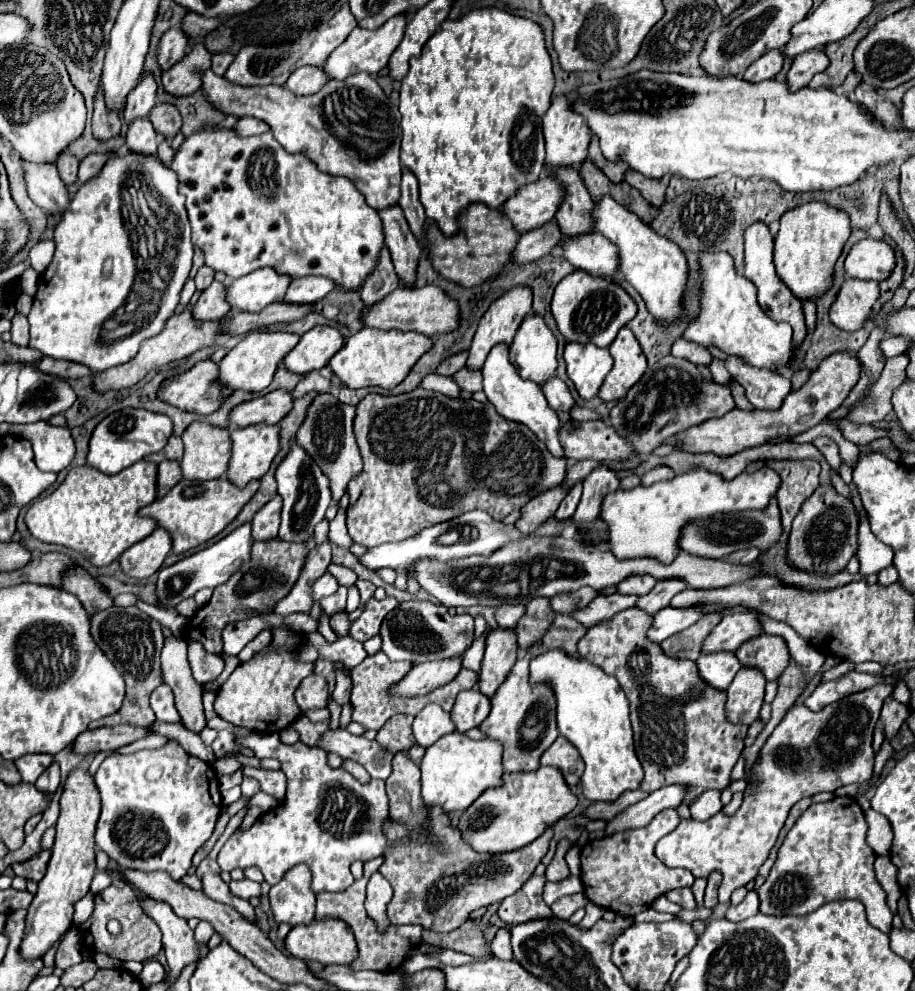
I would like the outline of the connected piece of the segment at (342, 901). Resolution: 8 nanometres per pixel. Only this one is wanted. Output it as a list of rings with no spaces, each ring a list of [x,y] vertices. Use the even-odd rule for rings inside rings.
[[[378,857],[376,860],[370,860],[364,864],[364,878],[354,882],[350,888],[342,890],[342,892],[320,892],[316,898],[316,920],[324,920],[324,918],[340,918],[342,922],[346,922],[358,942],[358,958],[350,964],[350,968],[354,972],[358,970],[378,970],[378,972],[390,972],[390,970],[398,970],[404,962],[404,958],[408,958],[408,954],[418,948],[422,944],[422,928],[420,926],[388,926],[384,932],[378,932],[376,922],[366,914],[364,910],[364,898],[366,898],[366,884],[370,880],[370,876],[380,868],[384,858]]]

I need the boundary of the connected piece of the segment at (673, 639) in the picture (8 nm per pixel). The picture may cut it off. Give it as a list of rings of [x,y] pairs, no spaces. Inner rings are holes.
[[[718,612],[706,614],[696,624],[692,624],[690,628],[686,628],[686,630],[670,636],[668,640],[664,640],[660,646],[668,656],[696,660],[700,656],[700,644],[704,644],[708,632],[712,632],[712,628],[720,620],[722,620],[722,614],[718,614]]]

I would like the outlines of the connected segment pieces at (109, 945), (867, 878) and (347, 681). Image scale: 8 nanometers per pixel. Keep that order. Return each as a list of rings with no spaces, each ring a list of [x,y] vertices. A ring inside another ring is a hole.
[[[114,880],[104,892],[96,894],[94,898],[94,912],[92,916],[80,926],[80,936],[84,940],[84,946],[94,950],[94,952],[104,952],[112,958],[118,960],[150,960],[154,958],[160,950],[162,950],[162,936],[160,936],[160,928],[156,926],[156,922],[152,918],[148,918],[138,902],[138,894],[122,880]],[[110,920],[118,920],[120,922],[120,934],[114,936],[106,930],[106,924]]]
[[[836,796],[834,800],[812,804],[788,832],[770,876],[758,890],[760,912],[770,916],[804,916],[826,902],[856,898],[866,904],[868,922],[888,934],[894,914],[886,904],[884,888],[876,880],[876,852],[868,846],[866,832],[864,810],[849,796]]]
[[[334,662],[334,674],[336,677],[335,688],[332,694],[333,700],[338,704],[347,704],[350,701],[352,680],[342,670],[344,666],[340,662]]]

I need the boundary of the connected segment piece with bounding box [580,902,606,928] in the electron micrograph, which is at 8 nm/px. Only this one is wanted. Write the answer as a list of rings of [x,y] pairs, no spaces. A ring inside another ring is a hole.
[[[588,902],[588,914],[582,918],[580,926],[582,926],[582,928],[590,928],[598,918],[602,918],[604,912],[606,912],[606,910],[598,908],[598,904],[590,904],[590,902]]]

